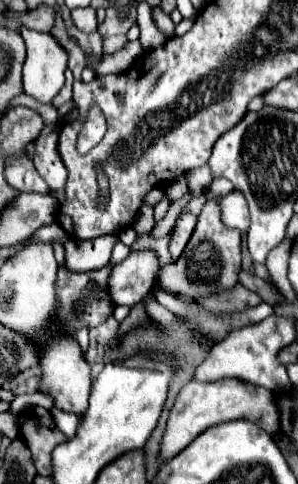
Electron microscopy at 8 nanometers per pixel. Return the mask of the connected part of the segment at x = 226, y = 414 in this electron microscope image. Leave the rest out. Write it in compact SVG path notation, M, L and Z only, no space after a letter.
M221 379L217 383L197 383L197 381L187 383L177 393L175 405L169 411L167 427L161 439L159 459L169 461L205 429L227 423L227 421L237 421L237 419L249 419L269 435L279 433L279 413L273 405L271 393L257 393L255 385L243 383L239 379Z

